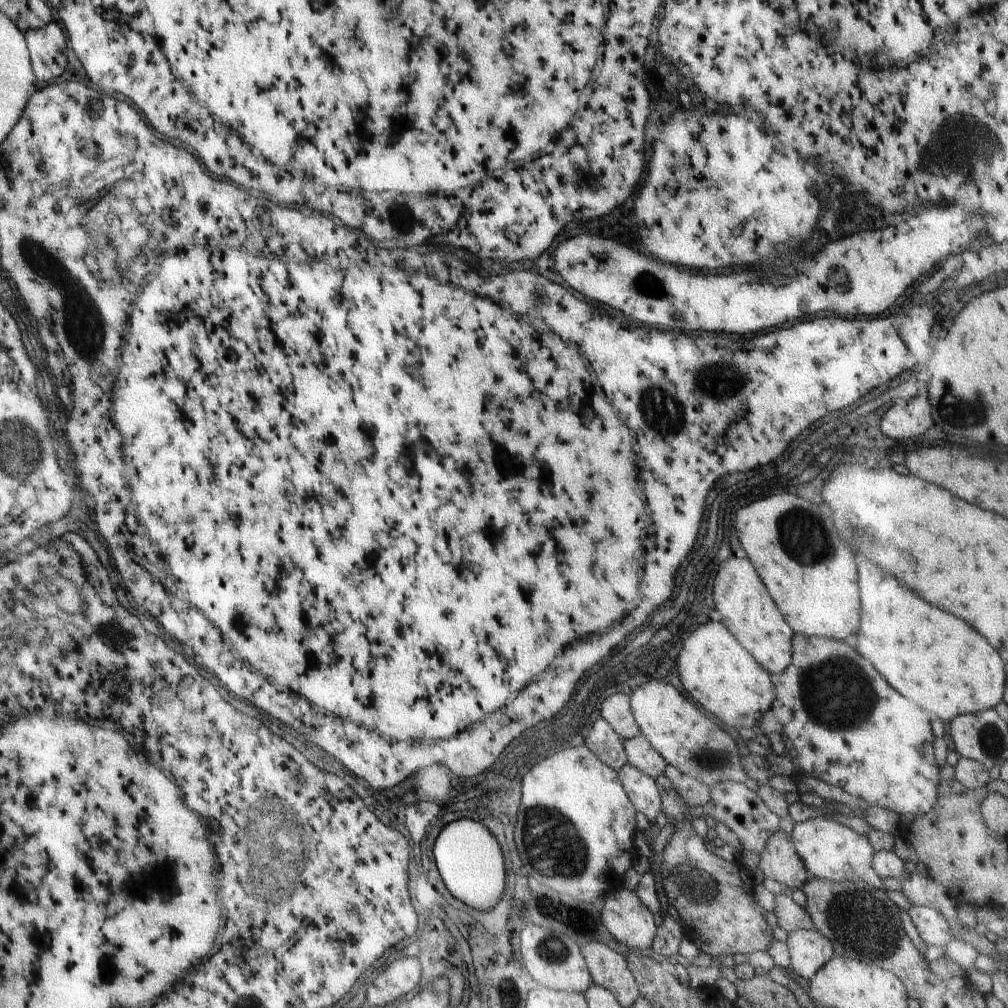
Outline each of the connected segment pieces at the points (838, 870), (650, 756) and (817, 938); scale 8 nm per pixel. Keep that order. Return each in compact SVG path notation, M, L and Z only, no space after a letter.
M823 817L808 818L793 825L788 838L793 843L797 856L803 861L810 877L819 877L830 881L865 881L867 884L887 890L883 881L875 874L870 862L874 850L866 836Z
M643 733L634 734L631 738L622 741L626 754L626 762L643 774L656 779L663 775L666 762L651 748Z
M815 928L791 931L786 936L785 944L790 970L806 979L834 955L831 942Z

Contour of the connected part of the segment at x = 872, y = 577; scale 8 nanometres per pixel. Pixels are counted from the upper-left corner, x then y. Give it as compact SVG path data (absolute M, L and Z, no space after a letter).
M857 559L857 586L859 586L859 626L855 632L855 650L885 678L885 682L901 696L917 702L923 710L939 720L951 720L965 713L978 713L993 709L1002 700L1005 673L1004 660L979 636L971 626L961 622L939 608L929 606L917 598L909 588L901 586L895 578L881 572L867 559Z

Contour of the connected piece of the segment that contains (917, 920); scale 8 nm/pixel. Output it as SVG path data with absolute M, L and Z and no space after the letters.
M910 905L907 912L918 935L927 945L943 947L951 940L948 921L936 910L925 905Z

